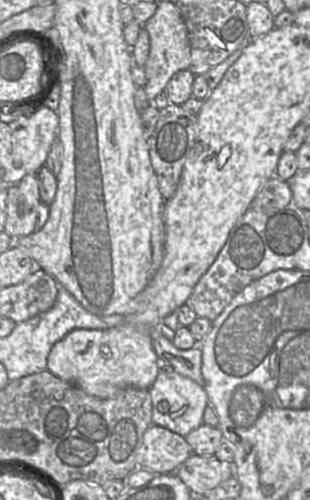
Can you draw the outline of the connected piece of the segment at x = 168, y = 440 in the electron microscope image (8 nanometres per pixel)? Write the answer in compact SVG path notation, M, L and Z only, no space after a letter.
M153 424L144 434L137 467L157 474L175 473L192 454L185 437Z

